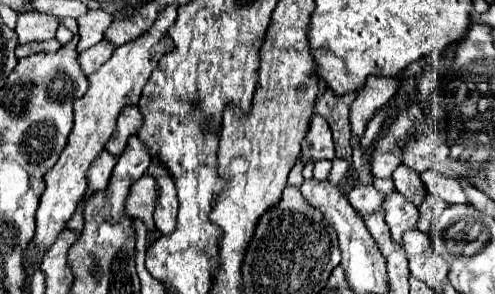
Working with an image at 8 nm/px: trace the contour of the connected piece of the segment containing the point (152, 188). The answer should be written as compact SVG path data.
M144 174L140 180L136 180L130 186L130 194L126 198L124 214L130 216L130 218L142 218L146 222L148 230L152 230L154 228L152 210L154 210L154 204L156 204L156 192L158 192L156 180L152 176Z

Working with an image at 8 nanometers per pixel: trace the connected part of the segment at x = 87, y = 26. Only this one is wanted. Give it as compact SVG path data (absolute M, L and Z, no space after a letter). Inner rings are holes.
M90 10L84 16L78 18L78 26L80 26L80 42L78 42L78 50L86 50L94 44L98 44L104 38L104 30L110 26L112 16L106 14L104 10Z

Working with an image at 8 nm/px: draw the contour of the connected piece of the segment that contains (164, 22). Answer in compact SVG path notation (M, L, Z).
M170 4L158 12L158 18L154 26L142 34L140 38L126 42L118 46L112 54L112 58L100 66L94 74L88 76L90 88L84 94L84 98L76 100L74 106L74 128L72 128L72 138L68 140L68 146L62 150L60 160L48 170L44 176L46 190L40 198L40 206L36 212L36 236L34 236L34 246L38 252L48 250L48 246L58 238L58 234L66 228L66 222L74 214L78 202L82 202L82 196L86 192L86 172L88 166L92 164L92 158L96 158L102 150L112 132L116 130L116 120L118 114L124 106L136 106L140 96L142 96L142 86L148 82L152 70L158 66L158 60L172 52L174 42L168 36L168 28L176 22L176 10L178 4Z

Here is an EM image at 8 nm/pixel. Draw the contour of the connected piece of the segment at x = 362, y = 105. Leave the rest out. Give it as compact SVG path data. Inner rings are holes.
M368 78L368 86L364 86L362 92L358 92L356 100L350 106L350 126L352 126L352 138L360 140L366 124L370 118L394 96L398 88L396 78Z

